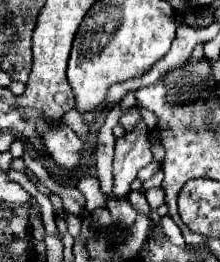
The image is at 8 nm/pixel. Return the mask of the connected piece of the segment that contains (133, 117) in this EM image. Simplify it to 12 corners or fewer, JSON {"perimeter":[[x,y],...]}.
{"perimeter":[[128,108],[120,116],[124,130],[132,130],[140,120],[138,108]]}

